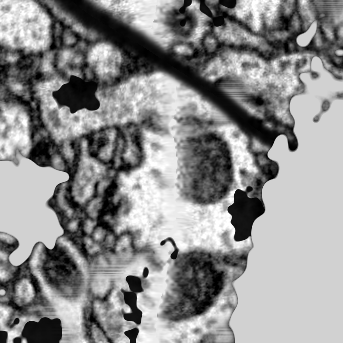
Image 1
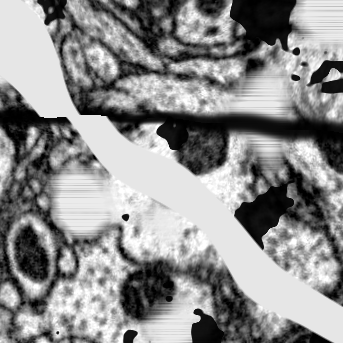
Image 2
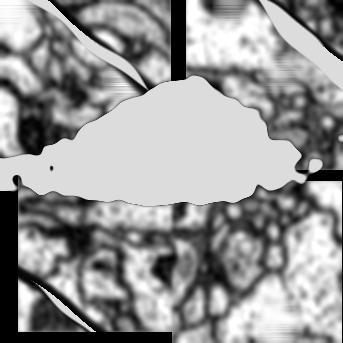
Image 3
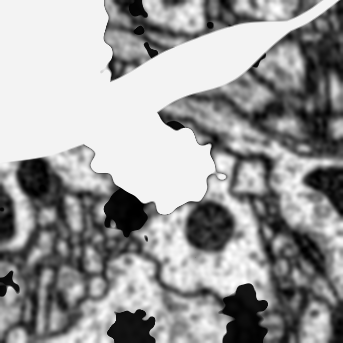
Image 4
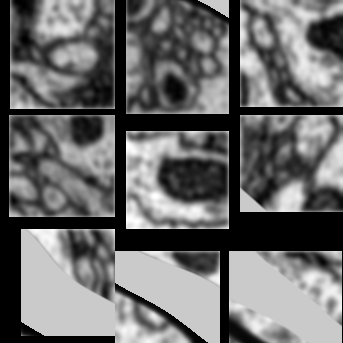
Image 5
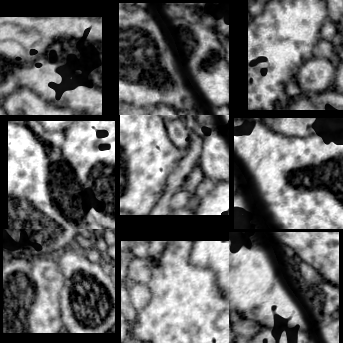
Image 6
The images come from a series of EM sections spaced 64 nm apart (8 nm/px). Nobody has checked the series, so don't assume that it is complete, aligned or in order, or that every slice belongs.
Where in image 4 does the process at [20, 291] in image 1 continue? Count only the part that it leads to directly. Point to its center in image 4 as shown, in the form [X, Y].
[16, 342]

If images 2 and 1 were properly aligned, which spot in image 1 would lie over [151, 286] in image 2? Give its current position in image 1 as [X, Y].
[185, 276]

